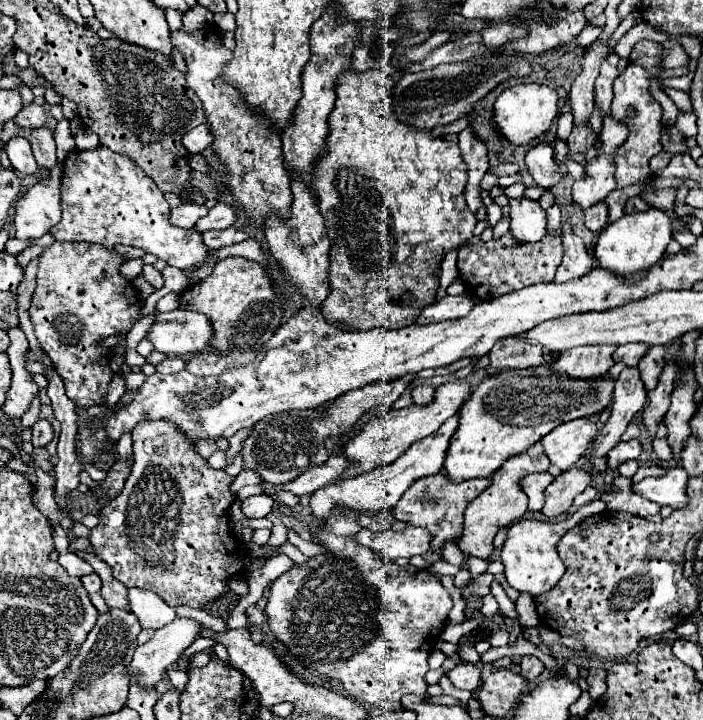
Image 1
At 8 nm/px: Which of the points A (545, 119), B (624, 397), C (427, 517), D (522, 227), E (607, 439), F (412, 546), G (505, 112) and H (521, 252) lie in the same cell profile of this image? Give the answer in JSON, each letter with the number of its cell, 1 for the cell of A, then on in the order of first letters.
{"A":1,"B":2,"C":3,"D":4,"E":2,"F":5,"G":1,"H":6}

